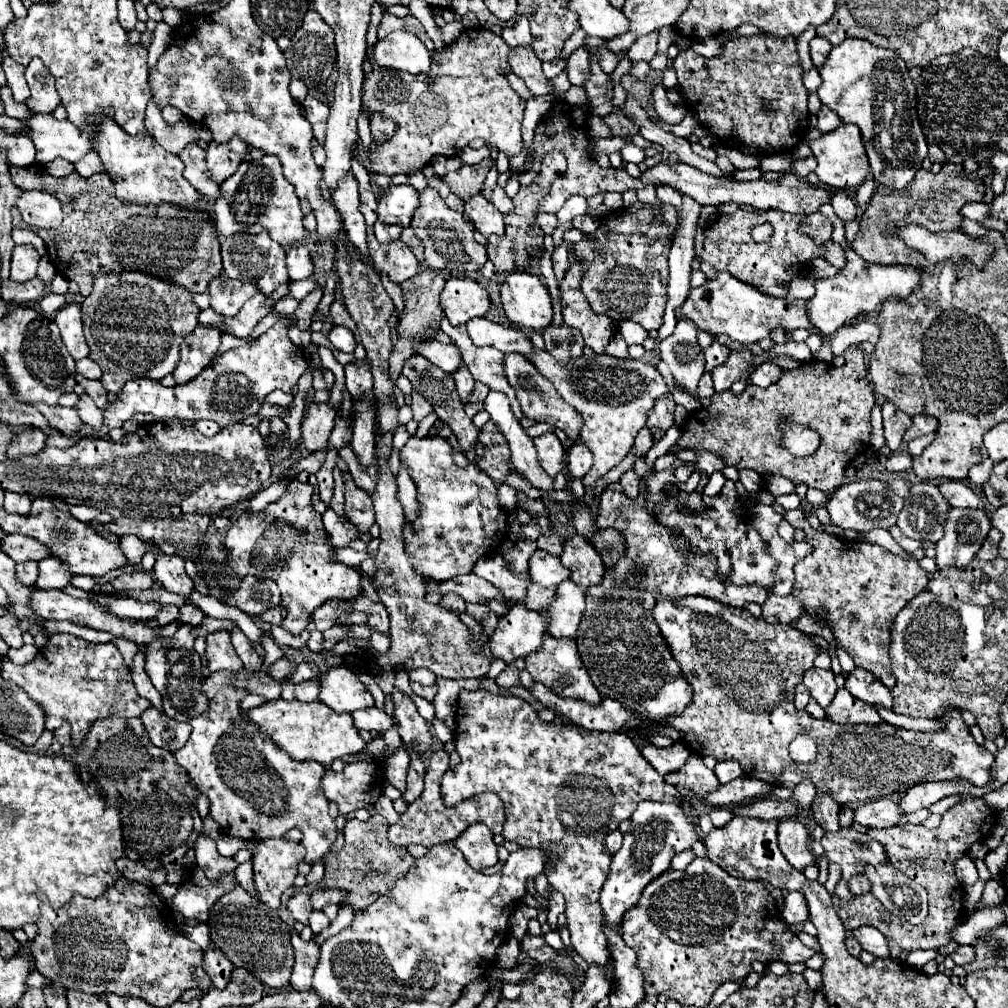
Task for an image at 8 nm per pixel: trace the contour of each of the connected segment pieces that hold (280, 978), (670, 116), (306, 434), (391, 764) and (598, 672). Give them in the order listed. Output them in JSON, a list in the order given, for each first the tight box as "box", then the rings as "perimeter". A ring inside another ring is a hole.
[{"box":[209,882,293,990],"perimeter":[[[239,882],[227,894],[223,894],[209,914],[211,942],[233,962],[237,968],[249,970],[263,986],[271,990],[287,990],[293,970],[293,946],[289,942],[289,926],[279,918],[277,910],[269,910],[263,902],[255,902]]]},{"box":[651,88,685,124],"perimeter":[[[655,88],[651,96],[653,96],[653,108],[655,108],[657,116],[663,122],[679,124],[679,120],[683,120],[685,108],[683,106],[677,106],[677,104],[671,104],[669,98],[667,98],[667,90],[665,88]]]},{"box":[301,404,335,452],"perimeter":[[[307,404],[307,416],[301,426],[301,436],[303,444],[311,452],[319,452],[329,446],[329,434],[335,426],[335,414],[335,408],[329,404]]]},{"box":[383,750,409,792],"perimeter":[[[397,750],[389,760],[385,760],[383,766],[383,776],[389,784],[393,784],[399,792],[405,792],[407,788],[407,766],[409,766],[409,756],[405,754],[405,750]]]},{"box":[577,490,765,728],"perimeter":[[[605,490],[599,500],[597,524],[621,530],[629,554],[625,554],[613,570],[605,572],[601,586],[589,590],[587,610],[577,632],[577,648],[597,690],[647,718],[649,724],[643,724],[643,728],[653,726],[663,718],[677,716],[691,702],[689,684],[681,678],[681,668],[671,656],[671,650],[667,650],[669,646],[665,646],[665,640],[653,622],[651,608],[655,594],[661,592],[661,596],[669,598],[697,594],[743,608],[745,602],[763,604],[765,590],[759,586],[739,588],[721,584],[717,578],[717,566],[709,554],[683,552],[685,538],[673,538],[665,526],[649,518],[649,512],[645,510],[645,494],[641,494],[637,502],[629,502],[621,492]],[[603,592],[615,592],[615,598],[607,598]]]}]

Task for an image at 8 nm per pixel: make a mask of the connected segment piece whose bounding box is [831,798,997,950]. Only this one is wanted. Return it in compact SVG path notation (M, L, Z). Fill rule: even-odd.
M969 798L963 804L957 804L949 808L941 824L935 830L927 830L923 826L905 824L905 826L893 826L893 828L867 828L867 836L877 840L887 854L887 862L891 862L897 870L919 882L929 892L929 914L925 922L919 926L911 926L907 920L899 920L897 916L891 916L887 908L871 894L857 894L851 900L843 900L837 894L831 894L833 906L843 920L843 926L847 930L855 930L859 926L873 926L887 940L895 940L903 950L931 950L931 948L943 948L947 944L953 944L951 930L959 924L963 910L961 910L961 896L963 886L959 884L955 876L955 860L963 856L969 846L977 840L985 840L991 834L991 828L995 826L995 812L985 806L981 798Z

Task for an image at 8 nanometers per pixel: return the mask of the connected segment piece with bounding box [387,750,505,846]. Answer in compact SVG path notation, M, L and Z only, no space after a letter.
M445 750L433 752L431 762L437 762L437 766L429 766L427 774L425 774L425 788L421 792L421 796L409 804L407 812L399 818L397 824L393 824L389 828L389 842L397 844L397 846L407 846L407 844L423 844L423 846L435 846L441 842L455 842L469 826L483 822L491 828L493 834L501 834L503 822L505 822L505 810L503 810L503 802L497 794L485 792L485 794L477 794L471 796L469 800L463 800L457 806L445 806L443 798L441 798L441 778L447 772L447 764L449 764L449 756Z

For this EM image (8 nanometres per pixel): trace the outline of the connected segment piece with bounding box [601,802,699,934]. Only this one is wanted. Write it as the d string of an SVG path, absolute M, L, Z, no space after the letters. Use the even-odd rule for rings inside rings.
M639 802L637 810L631 816L631 828L623 838L623 846L611 860L611 872L601 890L601 910L605 924L621 934L623 916L629 908L637 904L643 888L663 874L671 866L671 858L687 848L691 848L699 836L695 834L691 822L683 814L679 804L661 804L661 802Z

